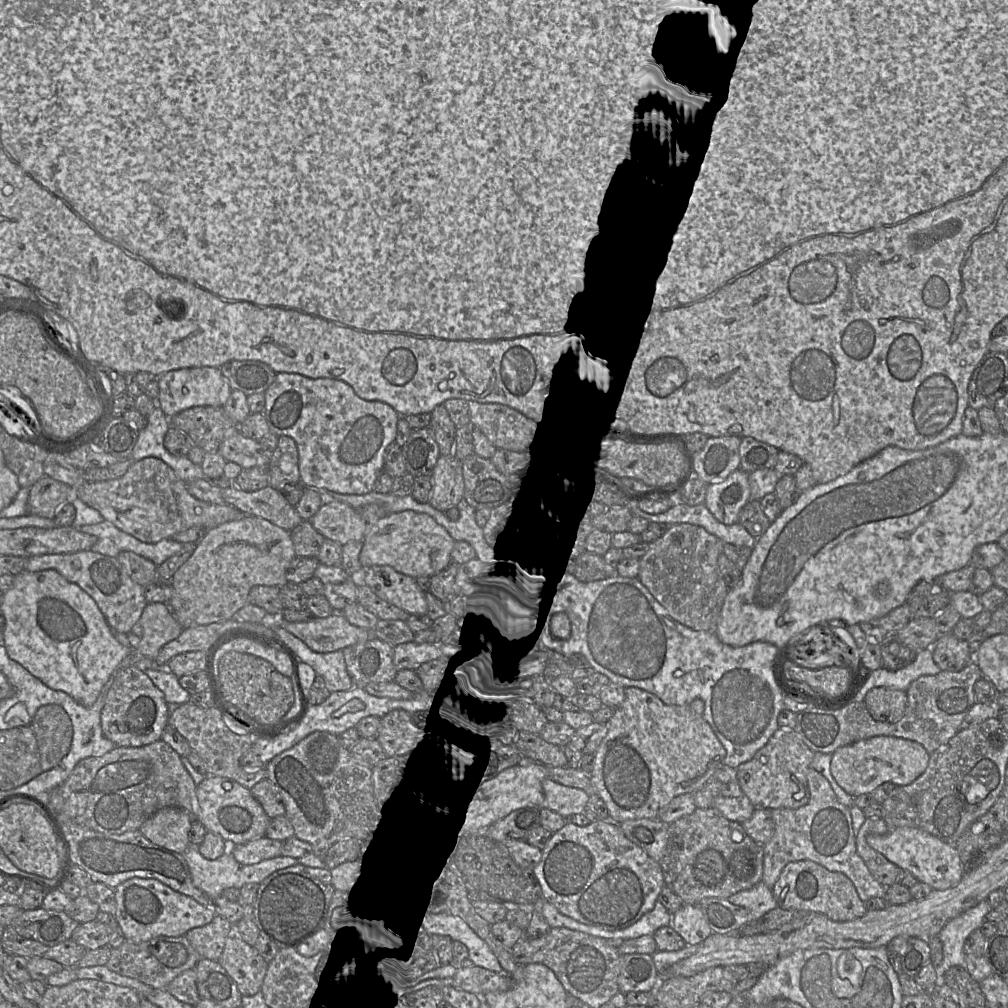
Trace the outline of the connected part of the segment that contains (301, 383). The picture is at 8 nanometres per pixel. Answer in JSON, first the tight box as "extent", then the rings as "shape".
{"extent":[264,373,400,494],"shape":[[[277,373],[264,394],[264,416],[270,432],[277,436],[289,436],[296,442],[300,482],[304,486],[339,494],[366,494],[374,491],[377,478],[384,469],[385,450],[396,439],[400,415],[394,408],[381,401],[360,398],[344,381],[312,379],[297,373]]]}

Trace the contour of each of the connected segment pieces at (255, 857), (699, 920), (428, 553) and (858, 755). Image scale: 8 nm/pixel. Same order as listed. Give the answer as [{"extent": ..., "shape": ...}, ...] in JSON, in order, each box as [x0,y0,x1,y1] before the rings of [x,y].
[{"extent":[232,836,283,864],"shape":[[[266,836],[232,848],[232,855],[241,864],[256,864],[263,860],[282,856],[283,841],[270,839]]]},{"extent":[670,904,713,945],"shape":[[[683,904],[672,915],[670,926],[688,945],[699,945],[713,933],[699,905]]]},{"extent":[359,510,454,578],"shape":[[[404,510],[390,513],[369,523],[362,540],[359,561],[362,570],[376,565],[388,565],[397,572],[413,578],[431,577],[452,562],[451,552],[454,543],[448,531],[430,515]]]},{"extent":[831,736,930,797],"shape":[[[875,736],[839,747],[832,753],[831,773],[848,794],[857,797],[872,793],[881,784],[913,783],[928,767],[930,754],[918,742],[893,736]]]}]

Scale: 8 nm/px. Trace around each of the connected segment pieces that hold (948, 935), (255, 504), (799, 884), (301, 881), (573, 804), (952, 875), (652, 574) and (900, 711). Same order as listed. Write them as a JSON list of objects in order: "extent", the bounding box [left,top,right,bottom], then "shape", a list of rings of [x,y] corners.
[{"extent":[938,900,990,967],"shape":[[[984,900],[950,920],[942,928],[938,936],[943,945],[946,967],[965,966],[964,942],[974,930],[981,928],[990,909],[988,900]]]},{"extent":[222,484,303,531],"shape":[[[235,484],[222,489],[224,503],[233,506],[245,515],[269,520],[273,524],[291,531],[303,520],[281,492],[271,486],[247,492]]]},{"extent":[772,860,868,921],"shape":[[[810,860],[787,864],[772,888],[778,906],[784,909],[817,912],[833,921],[852,921],[868,911],[852,881],[841,872],[832,872]]]},{"extent":[253,864,334,948],"shape":[[[296,864],[275,871],[260,884],[253,903],[253,919],[278,948],[295,948],[312,933],[325,928],[334,885],[328,868],[314,868]]]},{"extent":[542,779,589,819],"shape":[[[551,779],[542,782],[544,807],[560,814],[566,819],[583,813],[589,794],[581,789],[564,786]]]},{"extent":[866,827,964,890],"shape":[[[899,827],[895,830],[890,830],[884,835],[869,834],[866,841],[870,847],[883,854],[889,861],[901,869],[908,870],[919,882],[928,884],[934,890],[953,888],[959,884],[964,875],[964,868],[955,845],[947,844],[922,829]]]},{"extent":[638,524,729,631],"shape":[[[674,524],[661,537],[649,543],[647,552],[640,558],[638,579],[673,619],[694,630],[714,631],[729,591],[717,564],[724,543],[701,526]]]},{"extent":[864,687,908,723],"shape":[[[887,687],[871,688],[864,699],[864,704],[874,720],[896,723],[904,715],[908,703],[907,693]]]}]

